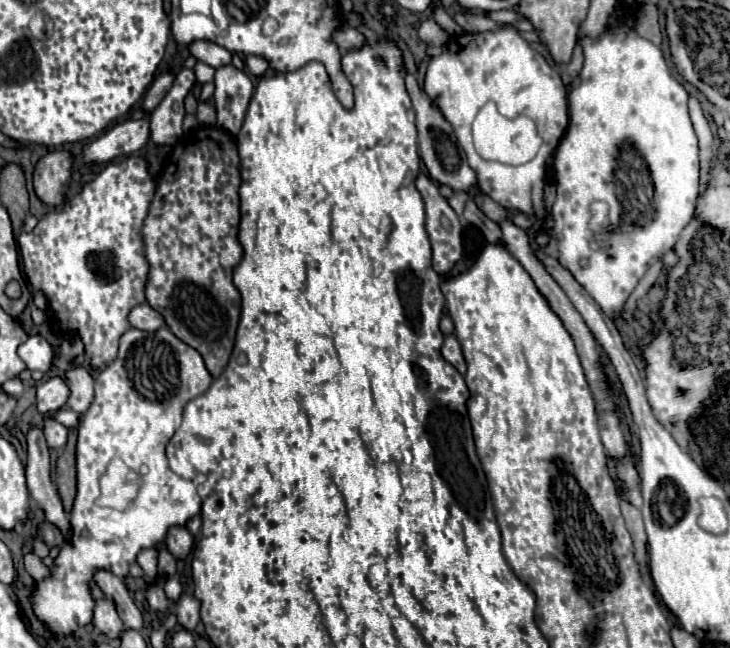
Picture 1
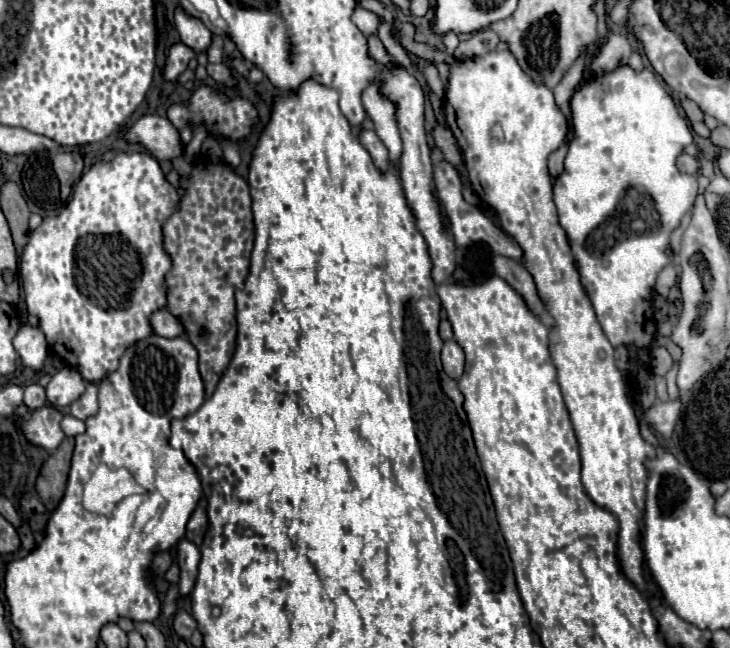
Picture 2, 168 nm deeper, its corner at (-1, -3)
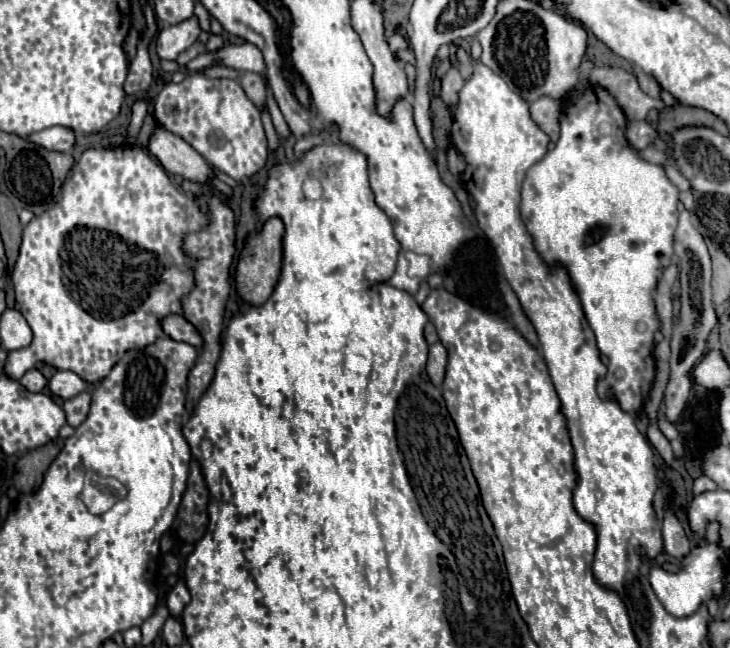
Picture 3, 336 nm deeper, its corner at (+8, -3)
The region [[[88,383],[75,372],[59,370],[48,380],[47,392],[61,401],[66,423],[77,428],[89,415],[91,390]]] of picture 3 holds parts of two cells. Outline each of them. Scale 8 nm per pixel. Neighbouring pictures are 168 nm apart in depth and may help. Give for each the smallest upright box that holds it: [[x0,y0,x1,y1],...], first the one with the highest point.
[[47,370,89,402],[61,390,91,428]]

